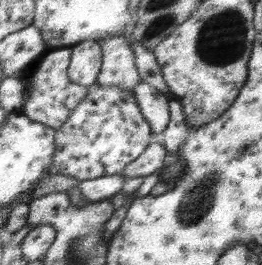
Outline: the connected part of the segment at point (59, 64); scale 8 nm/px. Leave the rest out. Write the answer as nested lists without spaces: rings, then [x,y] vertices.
[[[60,47],[47,50],[35,63],[30,71],[30,92],[28,102],[19,112],[32,120],[48,125],[50,128],[60,128],[78,104],[86,98],[89,87],[82,87],[68,78],[68,67],[71,59],[71,47]]]

